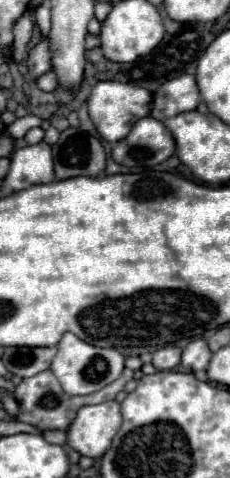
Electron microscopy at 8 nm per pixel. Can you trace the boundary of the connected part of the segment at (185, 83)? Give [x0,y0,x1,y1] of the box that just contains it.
[152,74,200,120]

